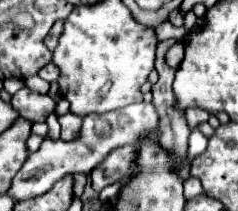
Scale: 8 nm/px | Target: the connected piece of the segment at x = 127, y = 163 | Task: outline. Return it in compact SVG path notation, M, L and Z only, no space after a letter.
M122 146L112 150L92 172L92 188L100 192L102 188L124 180L132 172L132 158L136 156L134 146Z

